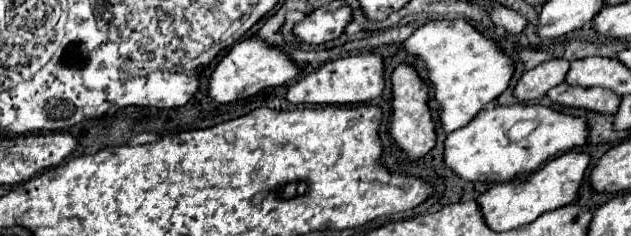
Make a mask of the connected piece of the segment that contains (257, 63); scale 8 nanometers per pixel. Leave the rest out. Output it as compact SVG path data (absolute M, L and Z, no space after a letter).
M250 38L250 40L242 40L236 42L228 54L224 54L220 58L220 62L212 68L212 74L208 78L208 96L214 102L220 104L228 104L228 102L236 102L242 98L248 98L264 88L272 88L272 86L282 86L288 80L298 76L298 68L296 64L278 48L268 46L262 40Z

